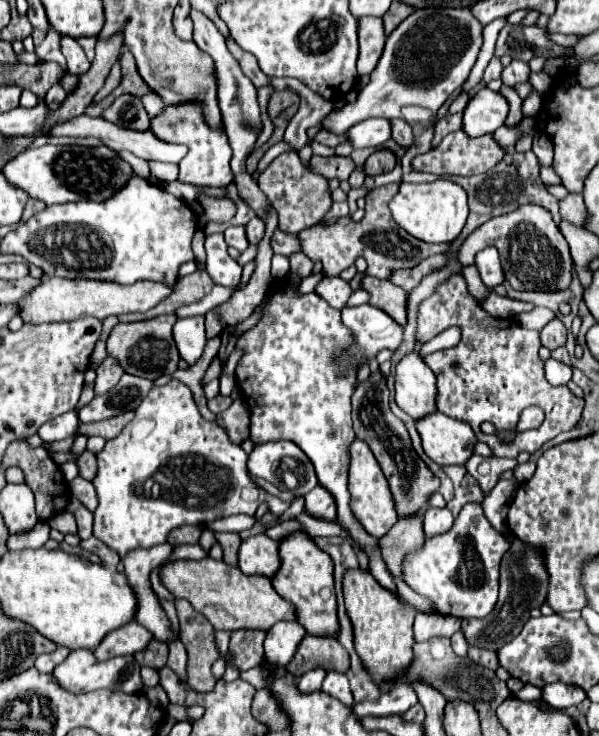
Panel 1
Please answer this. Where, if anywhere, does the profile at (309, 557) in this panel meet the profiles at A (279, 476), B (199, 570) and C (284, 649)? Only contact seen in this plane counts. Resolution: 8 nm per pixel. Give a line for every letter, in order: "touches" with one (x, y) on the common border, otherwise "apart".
A: apart
B: touches (283, 599)
C: touches (302, 626)

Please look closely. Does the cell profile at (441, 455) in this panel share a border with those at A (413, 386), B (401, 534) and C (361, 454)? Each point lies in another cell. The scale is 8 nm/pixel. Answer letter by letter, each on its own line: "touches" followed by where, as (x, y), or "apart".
A: touches (426, 416)
B: apart
C: apart

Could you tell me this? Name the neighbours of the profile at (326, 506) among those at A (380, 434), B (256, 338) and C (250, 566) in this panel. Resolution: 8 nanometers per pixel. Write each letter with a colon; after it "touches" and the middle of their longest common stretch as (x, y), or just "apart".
A: apart
B: touches (329, 494)
C: apart

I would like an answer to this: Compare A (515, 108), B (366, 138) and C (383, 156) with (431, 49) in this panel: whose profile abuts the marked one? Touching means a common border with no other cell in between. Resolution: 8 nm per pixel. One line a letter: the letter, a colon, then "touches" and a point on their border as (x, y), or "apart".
A: apart
B: touches (366, 119)
C: apart

